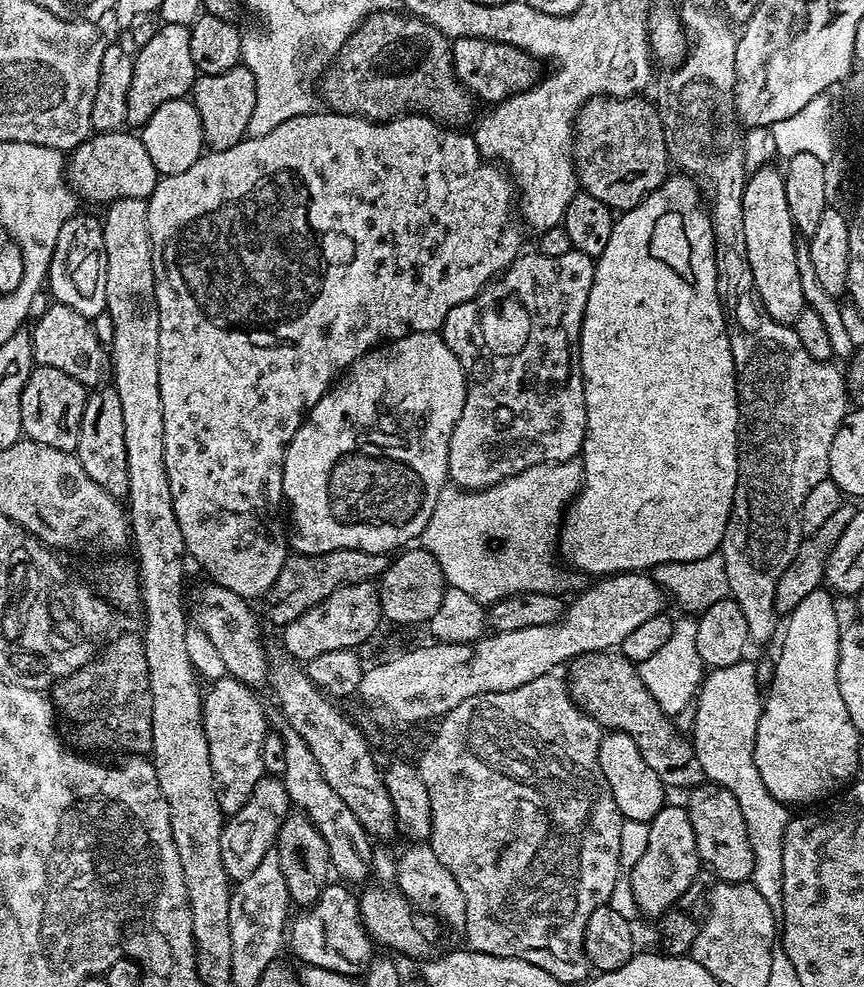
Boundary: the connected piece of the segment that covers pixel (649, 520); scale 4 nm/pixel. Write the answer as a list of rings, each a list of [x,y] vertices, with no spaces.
[[[672,174],[665,180],[658,190],[654,190],[638,206],[627,209],[624,216],[612,225],[610,242],[606,242],[606,250],[596,260],[596,273],[594,282],[590,286],[590,298],[586,302],[586,314],[582,318],[582,330],[580,331],[580,373],[584,379],[584,393],[586,394],[586,434],[582,459],[584,462],[584,484],[580,487],[580,493],[576,499],[568,505],[563,521],[558,529],[558,552],[565,556],[580,572],[589,572],[592,578],[614,576],[624,572],[647,573],[662,563],[686,563],[692,559],[704,558],[715,553],[723,545],[724,531],[728,525],[728,519],[732,513],[734,502],[734,490],[738,482],[738,458],[736,457],[736,434],[740,430],[740,411],[736,405],[736,371],[734,370],[734,354],[730,350],[730,338],[728,337],[728,323],[724,320],[724,307],[720,305],[720,295],[716,289],[716,259],[714,258],[714,237],[712,237],[712,218],[702,203],[702,193],[696,187],[696,181],[687,174]]]

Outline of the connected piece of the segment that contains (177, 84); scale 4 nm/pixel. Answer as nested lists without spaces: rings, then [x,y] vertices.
[[[161,23],[160,29],[145,42],[134,56],[134,76],[130,78],[130,92],[126,98],[127,123],[143,126],[162,106],[162,102],[185,99],[197,78],[194,58],[190,55],[190,34],[182,26]]]

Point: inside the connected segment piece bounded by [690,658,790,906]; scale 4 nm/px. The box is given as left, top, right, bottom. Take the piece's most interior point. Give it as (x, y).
(728, 706)

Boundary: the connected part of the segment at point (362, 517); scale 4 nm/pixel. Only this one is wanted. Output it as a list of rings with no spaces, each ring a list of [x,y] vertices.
[[[409,332],[402,338],[381,343],[372,351],[364,352],[354,363],[349,364],[343,375],[324,393],[324,397],[313,408],[307,409],[300,429],[284,449],[284,500],[292,507],[291,547],[302,556],[321,556],[339,548],[392,554],[415,541],[424,531],[426,522],[438,502],[438,494],[446,486],[450,438],[456,419],[462,414],[465,398],[466,386],[462,366],[458,358],[454,358],[450,346],[446,346],[443,335],[436,332]]]

